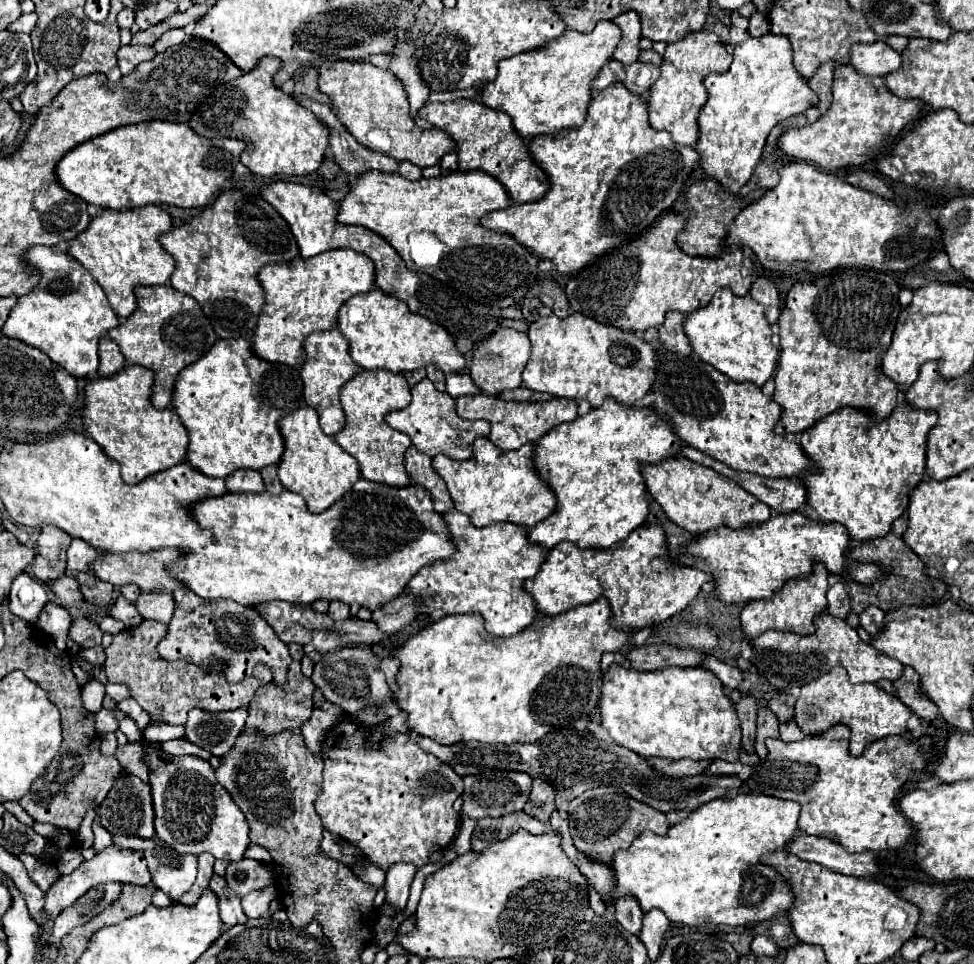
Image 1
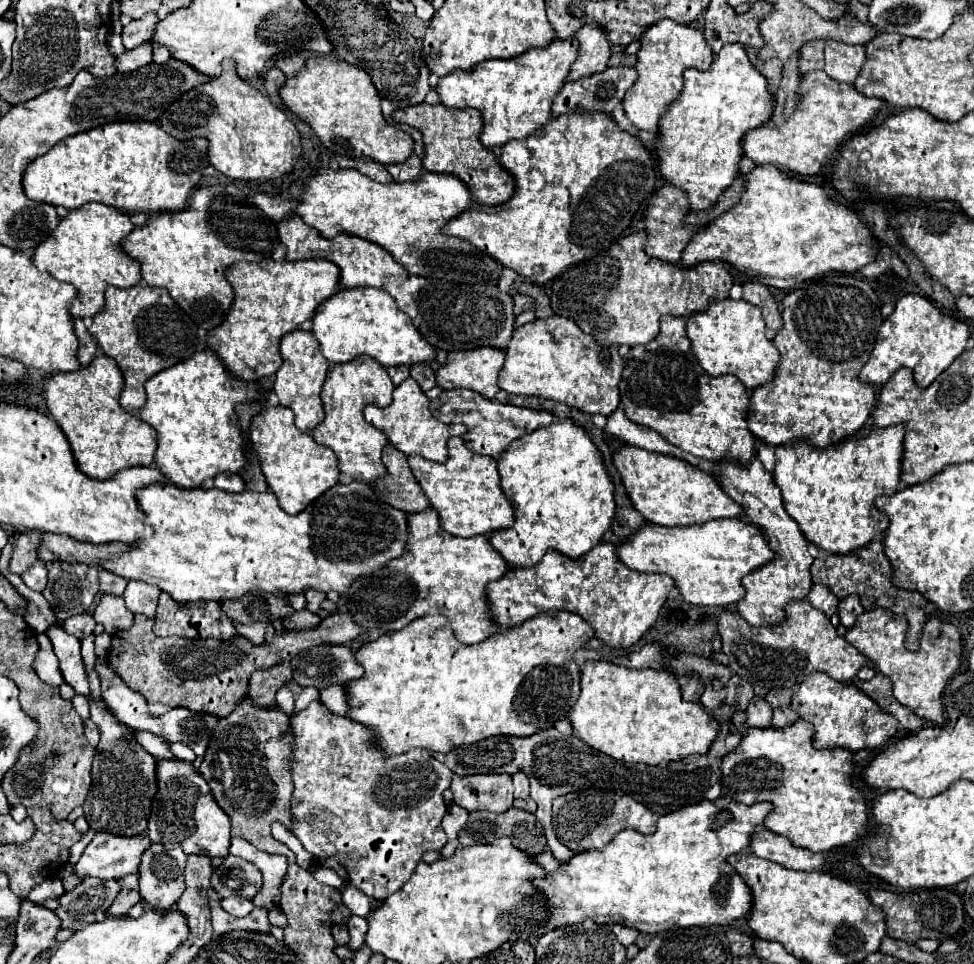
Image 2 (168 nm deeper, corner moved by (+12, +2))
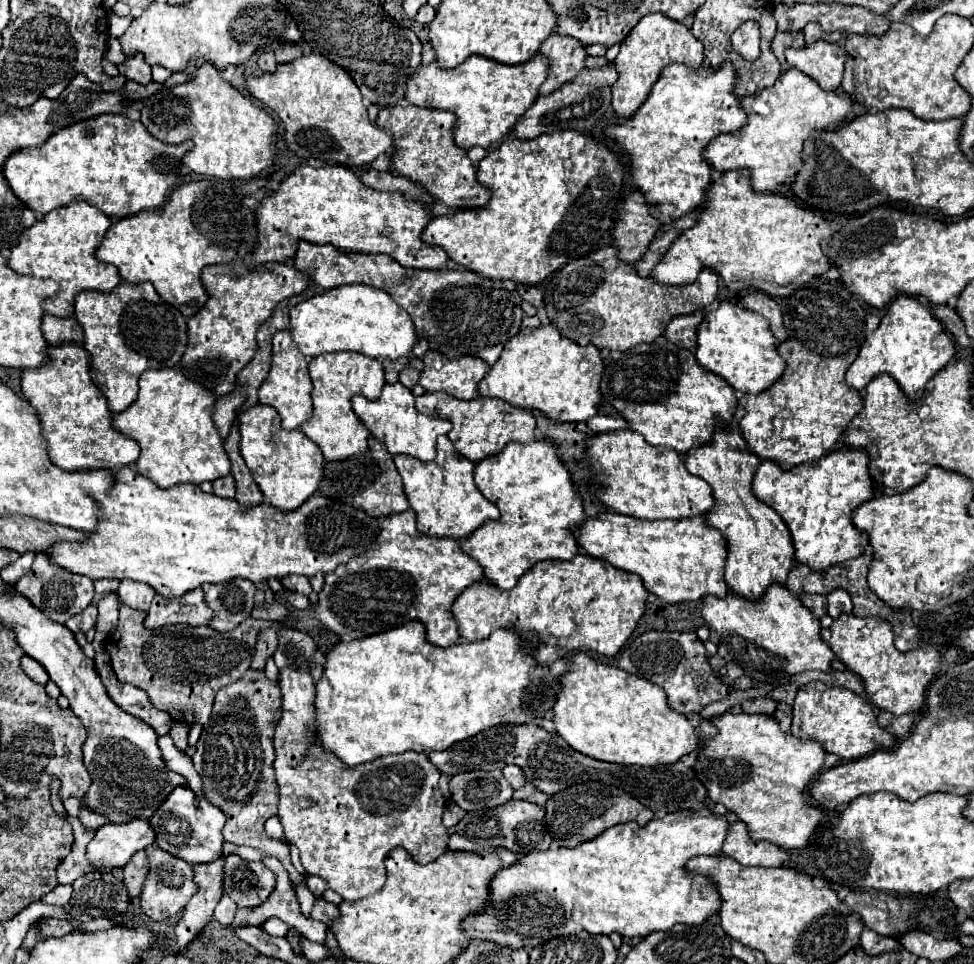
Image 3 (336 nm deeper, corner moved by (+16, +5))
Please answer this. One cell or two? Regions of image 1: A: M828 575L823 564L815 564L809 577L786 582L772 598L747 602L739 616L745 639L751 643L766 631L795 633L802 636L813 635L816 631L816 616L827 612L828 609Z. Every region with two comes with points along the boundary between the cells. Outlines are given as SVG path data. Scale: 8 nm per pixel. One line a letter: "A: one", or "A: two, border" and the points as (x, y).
A: one

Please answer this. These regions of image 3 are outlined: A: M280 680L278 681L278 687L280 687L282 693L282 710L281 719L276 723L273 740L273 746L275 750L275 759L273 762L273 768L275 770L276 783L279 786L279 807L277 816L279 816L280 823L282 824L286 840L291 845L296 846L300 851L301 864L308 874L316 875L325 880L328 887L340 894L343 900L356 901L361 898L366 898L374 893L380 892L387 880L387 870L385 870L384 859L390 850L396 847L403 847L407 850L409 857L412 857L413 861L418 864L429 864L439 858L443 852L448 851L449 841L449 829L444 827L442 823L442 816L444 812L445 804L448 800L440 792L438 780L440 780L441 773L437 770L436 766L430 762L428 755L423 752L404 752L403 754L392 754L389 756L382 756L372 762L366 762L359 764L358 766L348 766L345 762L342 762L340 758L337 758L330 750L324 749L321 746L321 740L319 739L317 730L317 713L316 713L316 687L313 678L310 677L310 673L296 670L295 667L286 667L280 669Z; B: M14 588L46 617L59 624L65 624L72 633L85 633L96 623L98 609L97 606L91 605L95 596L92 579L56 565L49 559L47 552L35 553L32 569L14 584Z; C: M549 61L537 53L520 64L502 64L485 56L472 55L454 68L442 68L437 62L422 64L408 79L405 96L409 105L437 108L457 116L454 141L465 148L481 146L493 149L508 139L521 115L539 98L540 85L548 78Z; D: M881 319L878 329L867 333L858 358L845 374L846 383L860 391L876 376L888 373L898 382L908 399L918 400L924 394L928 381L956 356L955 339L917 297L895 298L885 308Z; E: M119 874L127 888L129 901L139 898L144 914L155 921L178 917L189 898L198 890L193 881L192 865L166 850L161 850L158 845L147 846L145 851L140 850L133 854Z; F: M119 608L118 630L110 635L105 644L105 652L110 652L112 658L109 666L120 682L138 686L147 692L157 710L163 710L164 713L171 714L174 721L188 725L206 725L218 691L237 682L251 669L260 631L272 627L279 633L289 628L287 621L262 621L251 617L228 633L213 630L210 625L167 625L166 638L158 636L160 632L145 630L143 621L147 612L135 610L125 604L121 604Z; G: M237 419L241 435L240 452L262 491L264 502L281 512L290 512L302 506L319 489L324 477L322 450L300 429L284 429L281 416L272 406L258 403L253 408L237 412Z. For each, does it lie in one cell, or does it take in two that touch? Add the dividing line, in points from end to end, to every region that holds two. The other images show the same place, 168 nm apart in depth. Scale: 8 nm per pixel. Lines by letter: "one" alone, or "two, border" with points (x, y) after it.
A: one
B: two, border (90, 605), (72, 615), (65, 623)
C: one
D: one
E: two, border (145, 850), (148, 860), (148, 872), (141, 885), (139, 897)
F: one
G: one

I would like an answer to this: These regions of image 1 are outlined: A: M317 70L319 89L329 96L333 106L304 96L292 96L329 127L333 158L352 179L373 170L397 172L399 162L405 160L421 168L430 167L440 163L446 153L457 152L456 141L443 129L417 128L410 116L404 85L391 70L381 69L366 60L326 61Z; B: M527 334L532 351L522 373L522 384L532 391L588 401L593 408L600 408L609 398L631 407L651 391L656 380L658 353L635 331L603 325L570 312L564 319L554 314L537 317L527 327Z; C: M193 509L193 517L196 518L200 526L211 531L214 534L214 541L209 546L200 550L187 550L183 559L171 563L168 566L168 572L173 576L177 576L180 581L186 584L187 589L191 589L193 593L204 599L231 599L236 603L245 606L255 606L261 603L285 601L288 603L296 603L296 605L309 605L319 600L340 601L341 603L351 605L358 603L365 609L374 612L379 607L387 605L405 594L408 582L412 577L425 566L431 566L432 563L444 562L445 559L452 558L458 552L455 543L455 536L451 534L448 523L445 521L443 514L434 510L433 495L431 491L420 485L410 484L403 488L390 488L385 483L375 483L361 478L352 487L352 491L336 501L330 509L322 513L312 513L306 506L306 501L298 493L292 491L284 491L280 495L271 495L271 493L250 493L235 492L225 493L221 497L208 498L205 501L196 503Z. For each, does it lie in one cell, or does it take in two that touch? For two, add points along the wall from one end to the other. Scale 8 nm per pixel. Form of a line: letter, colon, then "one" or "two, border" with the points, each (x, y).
A: two, border (332, 107), (339, 121), (361, 144), (383, 152), (398, 162)
B: one
C: one

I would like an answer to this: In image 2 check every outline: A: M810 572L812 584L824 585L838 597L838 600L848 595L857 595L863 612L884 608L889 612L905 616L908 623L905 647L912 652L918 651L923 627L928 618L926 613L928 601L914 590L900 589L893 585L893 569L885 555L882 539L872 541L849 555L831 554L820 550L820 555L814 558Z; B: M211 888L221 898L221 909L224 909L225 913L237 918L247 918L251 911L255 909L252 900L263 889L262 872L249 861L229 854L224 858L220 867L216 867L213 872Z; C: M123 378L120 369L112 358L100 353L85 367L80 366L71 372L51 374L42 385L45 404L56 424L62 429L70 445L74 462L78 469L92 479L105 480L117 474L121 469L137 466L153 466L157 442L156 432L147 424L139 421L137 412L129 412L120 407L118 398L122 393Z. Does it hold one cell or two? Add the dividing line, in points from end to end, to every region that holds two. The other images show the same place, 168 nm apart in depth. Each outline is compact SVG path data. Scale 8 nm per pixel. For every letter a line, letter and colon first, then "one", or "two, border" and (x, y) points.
A: one
B: two, border (221, 899), (235, 895), (251, 900)
C: one

